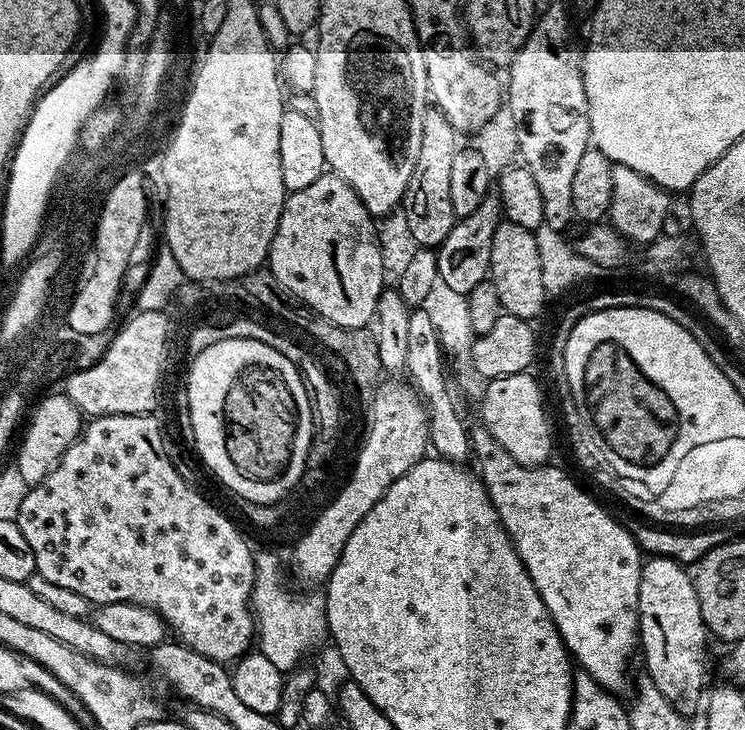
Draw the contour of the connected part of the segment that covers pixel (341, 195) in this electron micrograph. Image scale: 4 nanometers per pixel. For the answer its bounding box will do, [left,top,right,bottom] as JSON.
[267,171,386,328]

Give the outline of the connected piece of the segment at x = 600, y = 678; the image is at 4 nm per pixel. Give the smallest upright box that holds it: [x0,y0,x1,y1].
[470,426,642,694]

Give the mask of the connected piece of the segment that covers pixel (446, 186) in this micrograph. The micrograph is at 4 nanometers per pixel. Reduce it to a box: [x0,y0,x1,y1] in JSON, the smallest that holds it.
[402,106,458,249]

